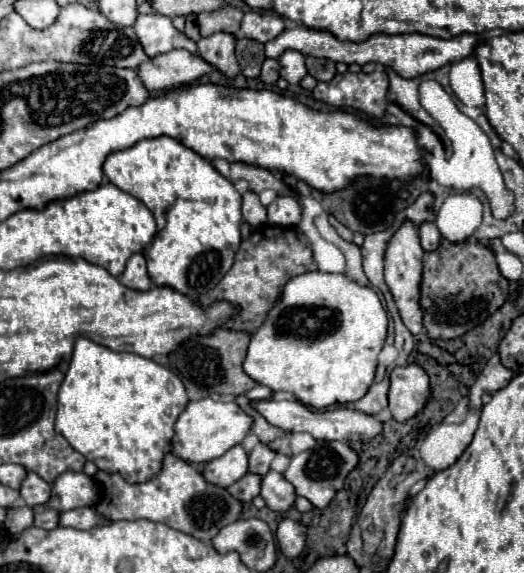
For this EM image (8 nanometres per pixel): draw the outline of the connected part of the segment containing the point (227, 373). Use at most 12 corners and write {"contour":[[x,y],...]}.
{"contour":[[218,328],[170,360],[210,394],[240,396],[250,332]]}

